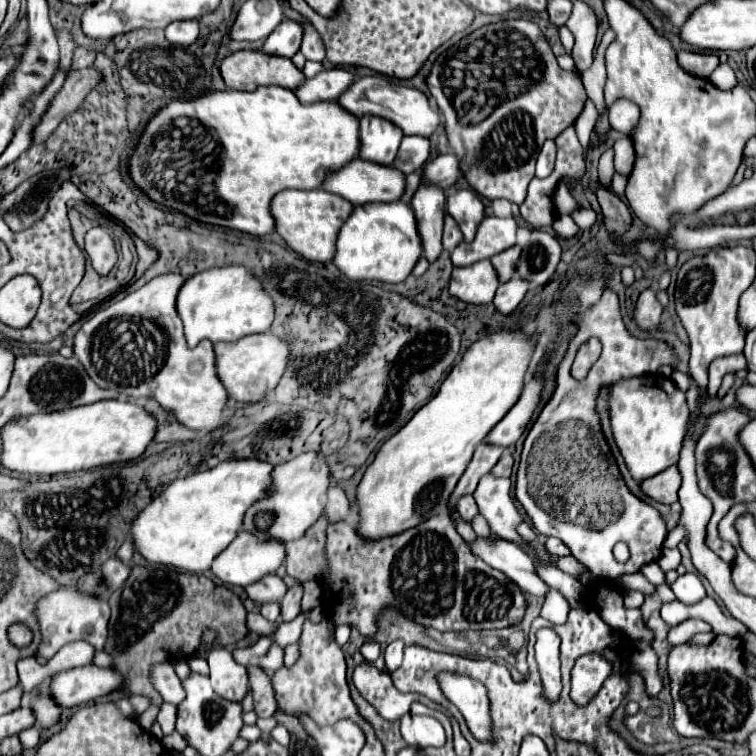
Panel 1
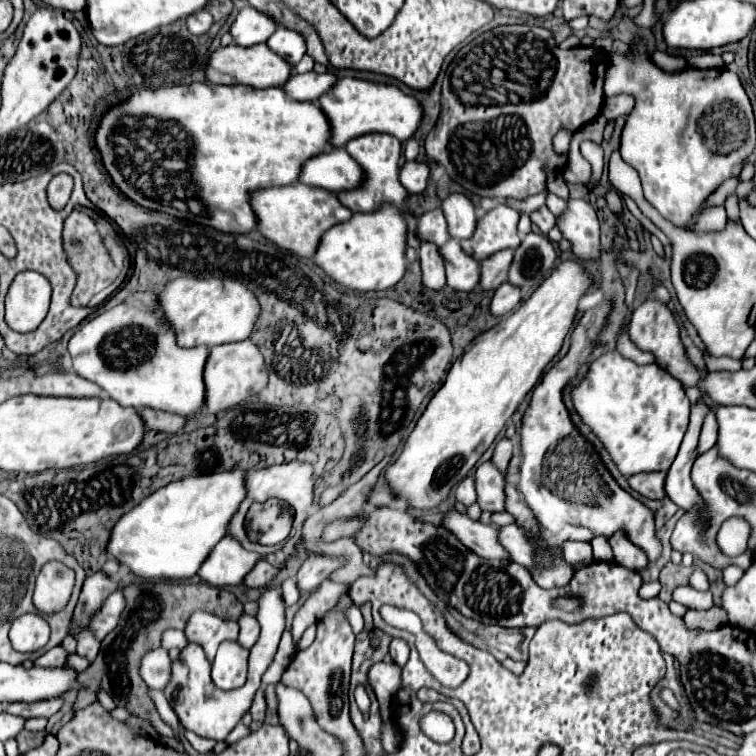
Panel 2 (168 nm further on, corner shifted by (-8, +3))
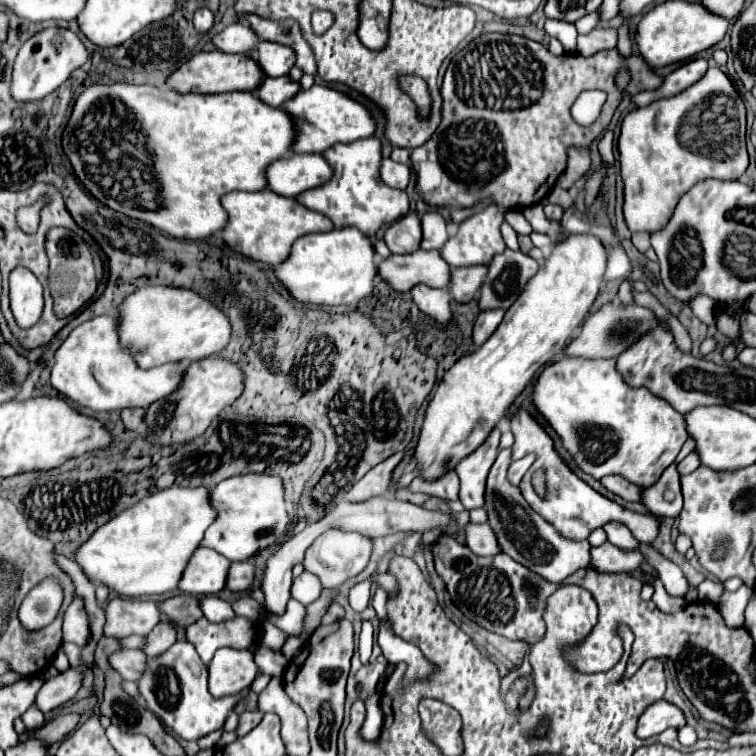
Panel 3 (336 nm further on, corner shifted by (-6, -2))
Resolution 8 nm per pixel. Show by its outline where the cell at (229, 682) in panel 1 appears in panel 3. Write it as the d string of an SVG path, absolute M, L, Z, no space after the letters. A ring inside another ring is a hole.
M221 647L209 663L209 691L213 697L237 695L251 685L257 673L253 651Z

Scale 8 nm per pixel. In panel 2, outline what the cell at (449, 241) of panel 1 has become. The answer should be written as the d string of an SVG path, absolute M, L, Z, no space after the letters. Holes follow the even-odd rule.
M441 208L425 212L419 218L417 232L419 232L421 240L433 242L437 246L443 246L443 244L447 244L451 240L451 234L449 234L449 228L447 228L447 220L445 220Z

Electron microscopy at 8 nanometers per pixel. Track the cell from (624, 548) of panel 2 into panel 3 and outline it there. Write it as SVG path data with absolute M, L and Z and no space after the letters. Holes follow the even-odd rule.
M611 521L611 523L605 523L603 529L605 529L605 533L607 533L607 539L609 539L613 545L617 545L617 547L621 547L621 549L637 549L637 547L639 547L639 541L631 535L631 531L629 531L623 523Z

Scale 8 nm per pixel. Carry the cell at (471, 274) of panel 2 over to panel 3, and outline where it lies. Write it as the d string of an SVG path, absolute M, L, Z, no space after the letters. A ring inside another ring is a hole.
M415 251L387 257L377 265L377 275L399 293L407 293L419 283L445 289L451 267L439 257L439 251Z

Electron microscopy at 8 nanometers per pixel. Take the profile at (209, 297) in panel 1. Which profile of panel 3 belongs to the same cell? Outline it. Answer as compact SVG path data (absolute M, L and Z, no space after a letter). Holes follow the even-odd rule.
M163 285L143 287L127 295L117 311L117 331L119 343L131 351L139 369L215 357L231 339L229 319L219 309L189 289Z

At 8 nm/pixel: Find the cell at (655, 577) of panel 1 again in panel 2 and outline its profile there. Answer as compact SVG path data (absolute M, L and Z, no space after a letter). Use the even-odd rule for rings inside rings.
M695 568L695 572L689 576L689 586L695 590L709 590L707 574L701 568Z

